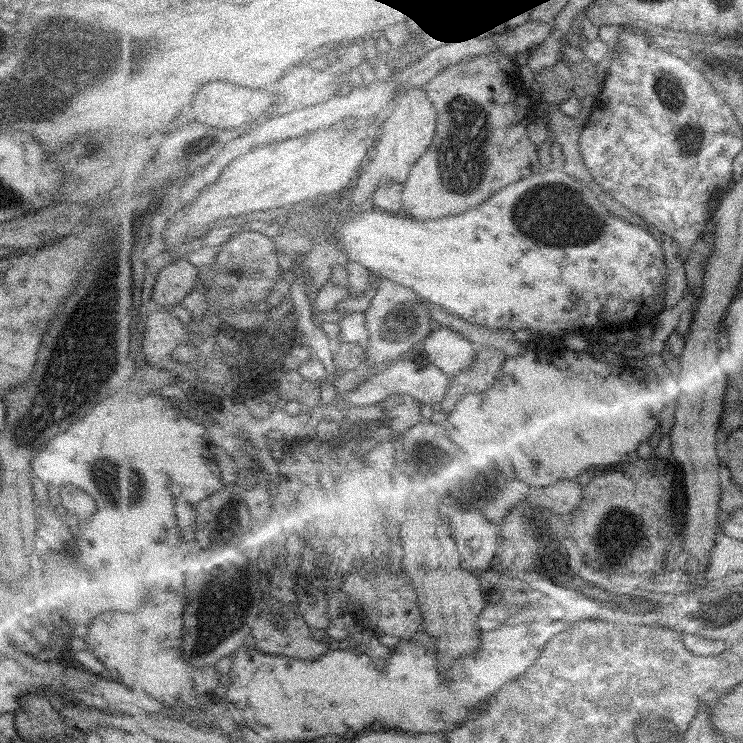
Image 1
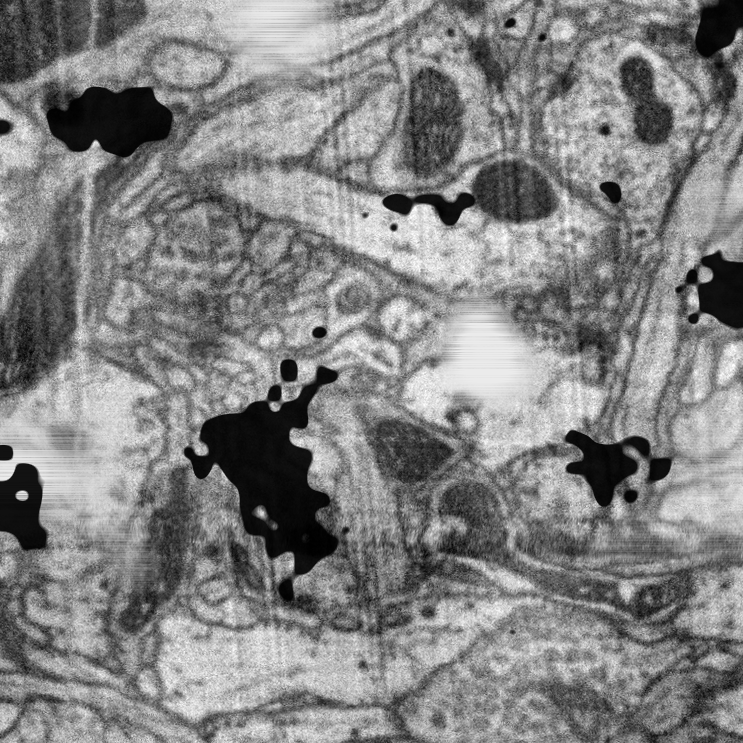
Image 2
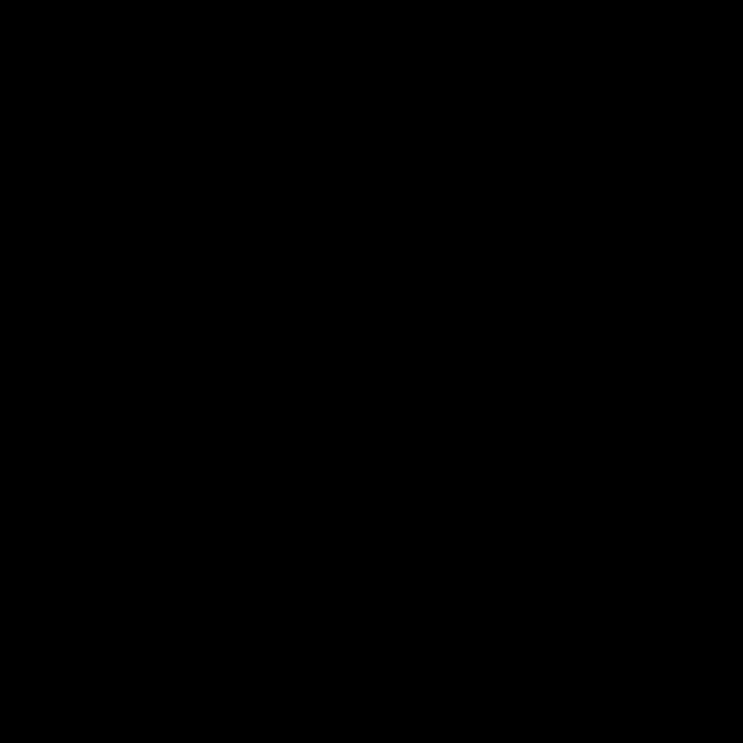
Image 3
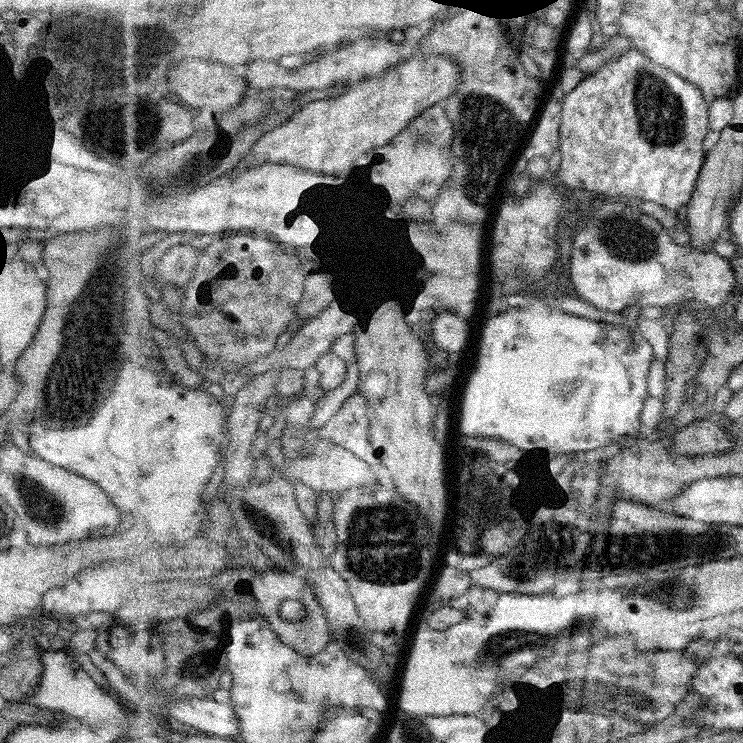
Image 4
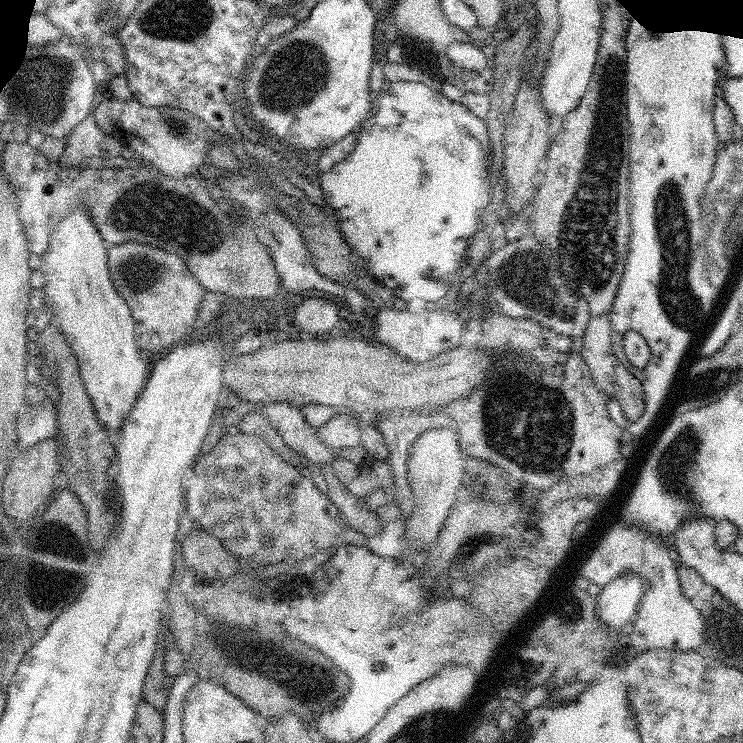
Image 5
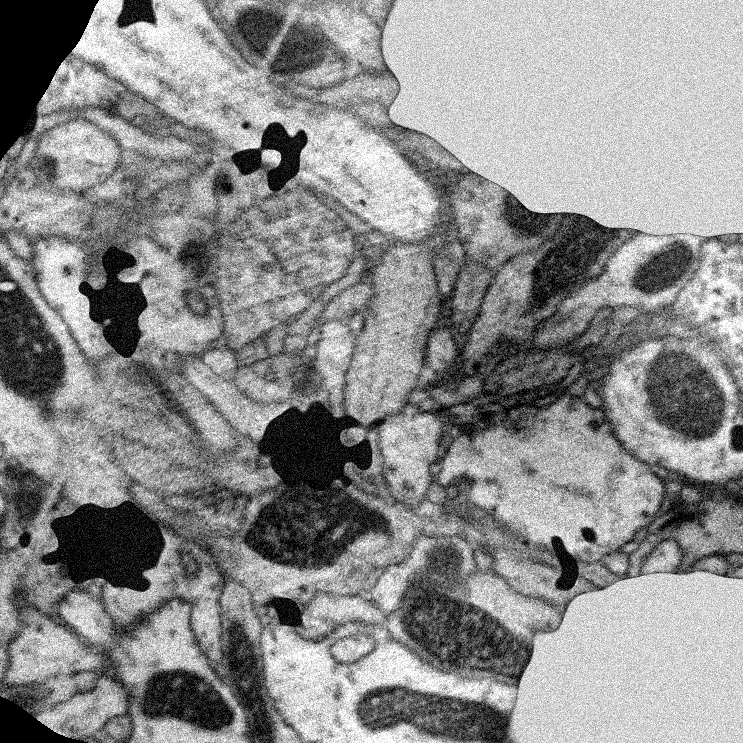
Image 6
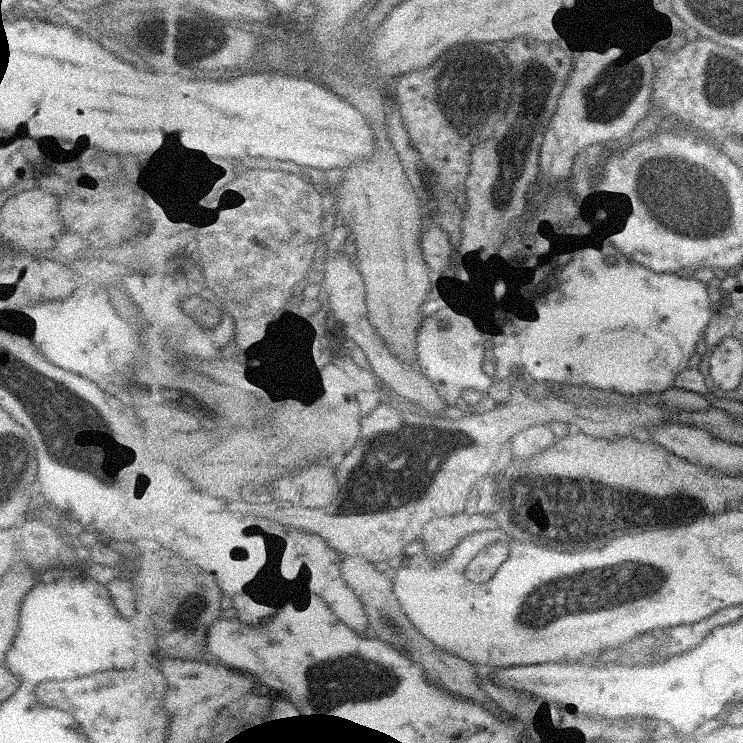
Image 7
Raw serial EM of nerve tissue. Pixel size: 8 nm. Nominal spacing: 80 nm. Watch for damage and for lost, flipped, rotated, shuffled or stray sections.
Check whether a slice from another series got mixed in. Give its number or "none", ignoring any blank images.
none

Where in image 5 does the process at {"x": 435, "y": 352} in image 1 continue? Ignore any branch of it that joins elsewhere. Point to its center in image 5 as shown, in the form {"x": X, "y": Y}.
{"x": 317, "y": 313}

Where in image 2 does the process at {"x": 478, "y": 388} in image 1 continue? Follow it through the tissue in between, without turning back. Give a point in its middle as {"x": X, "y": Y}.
{"x": 435, "y": 344}

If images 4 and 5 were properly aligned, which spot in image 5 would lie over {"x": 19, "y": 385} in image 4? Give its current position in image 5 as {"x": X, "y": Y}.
{"x": 293, "y": 730}

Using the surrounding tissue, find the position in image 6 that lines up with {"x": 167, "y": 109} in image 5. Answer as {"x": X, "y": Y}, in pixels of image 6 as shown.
{"x": 684, "y": 266}

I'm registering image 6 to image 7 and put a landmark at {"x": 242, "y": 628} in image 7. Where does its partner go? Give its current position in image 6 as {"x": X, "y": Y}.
{"x": 105, "y": 608}

